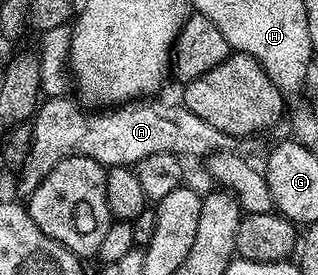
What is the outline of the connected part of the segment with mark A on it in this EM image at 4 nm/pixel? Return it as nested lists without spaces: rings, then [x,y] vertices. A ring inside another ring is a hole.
[[[72,95],[63,97],[49,97],[41,100],[30,124],[32,126],[32,142],[30,143],[30,151],[26,155],[26,159],[20,165],[18,176],[20,178],[16,181],[17,198],[27,199],[32,196],[34,191],[38,191],[38,183],[42,183],[42,179],[46,179],[46,175],[50,175],[50,171],[54,171],[54,167],[58,167],[58,163],[62,163],[62,159],[67,157],[89,157],[94,159],[100,165],[111,167],[113,165],[126,165],[129,167],[135,166],[136,162],[146,159],[146,155],[158,155],[159,153],[175,153],[181,159],[189,159],[188,157],[204,157],[204,159],[211,158],[217,151],[232,151],[237,148],[238,141],[235,137],[227,137],[222,131],[218,131],[218,127],[210,127],[210,123],[206,123],[203,119],[198,119],[198,115],[194,115],[194,111],[185,109],[183,104],[176,103],[176,105],[163,105],[160,101],[152,101],[156,99],[137,99],[127,103],[116,103],[111,107],[100,107],[104,109],[83,109],[78,102],[75,101]]]

